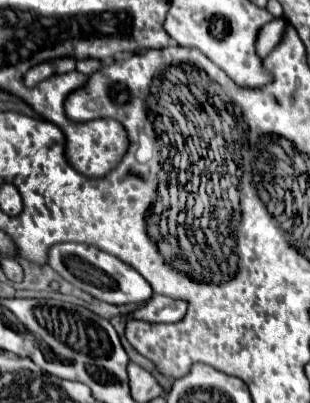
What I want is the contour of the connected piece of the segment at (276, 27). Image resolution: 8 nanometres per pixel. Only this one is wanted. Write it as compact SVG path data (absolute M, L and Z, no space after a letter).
M273 18L269 24L265 24L259 32L259 40L257 40L257 50L259 56L269 56L269 52L281 42L283 32L285 32L287 22L283 18Z

